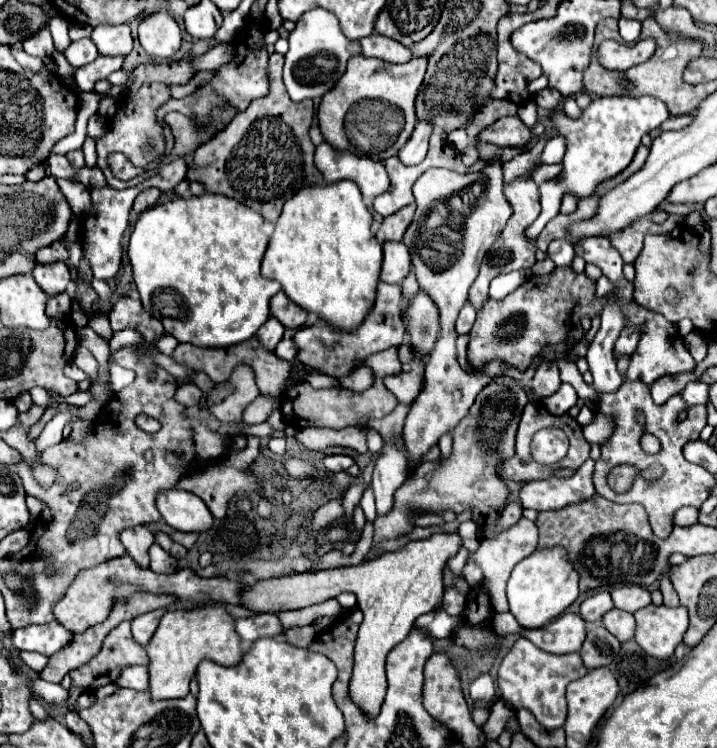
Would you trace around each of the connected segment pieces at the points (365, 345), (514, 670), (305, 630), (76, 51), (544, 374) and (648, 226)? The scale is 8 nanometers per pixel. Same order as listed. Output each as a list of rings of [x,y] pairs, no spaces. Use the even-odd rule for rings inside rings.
[[[380,282],[374,308],[370,310],[366,320],[360,324],[360,328],[354,332],[340,332],[330,328],[324,322],[318,322],[316,326],[310,326],[310,328],[300,328],[294,334],[296,360],[304,366],[318,370],[320,374],[342,378],[342,376],[350,376],[356,368],[364,366],[364,360],[368,356],[388,350],[392,346],[400,346],[406,330],[400,318],[400,296],[402,296],[402,290],[398,284]]]
[[[518,638],[498,668],[498,688],[502,698],[512,704],[514,710],[526,708],[546,730],[556,730],[566,722],[566,686],[586,672],[580,654],[548,654],[530,640]]]
[[[312,626],[286,630],[286,642],[292,646],[298,646],[298,648],[306,648],[314,638],[316,638],[316,630]]]
[[[82,38],[82,40],[76,40],[72,42],[66,50],[64,50],[64,56],[68,60],[70,66],[74,68],[80,68],[84,64],[90,64],[96,60],[98,56],[98,50],[94,46],[94,42],[90,38]]]
[[[542,362],[536,368],[536,372],[534,372],[532,380],[530,380],[530,388],[540,398],[546,398],[546,396],[554,394],[560,388],[560,384],[562,384],[562,380],[560,380],[560,368],[554,366],[552,362]]]
[[[670,214],[666,218],[664,224],[654,224],[648,216],[644,220],[636,220],[636,224],[630,224],[628,228],[616,232],[610,236],[610,242],[614,244],[614,248],[620,252],[624,264],[632,264],[640,250],[642,250],[642,240],[646,234],[664,234],[664,232],[672,232],[672,228],[676,228],[678,224],[684,222],[684,216],[678,214]]]

